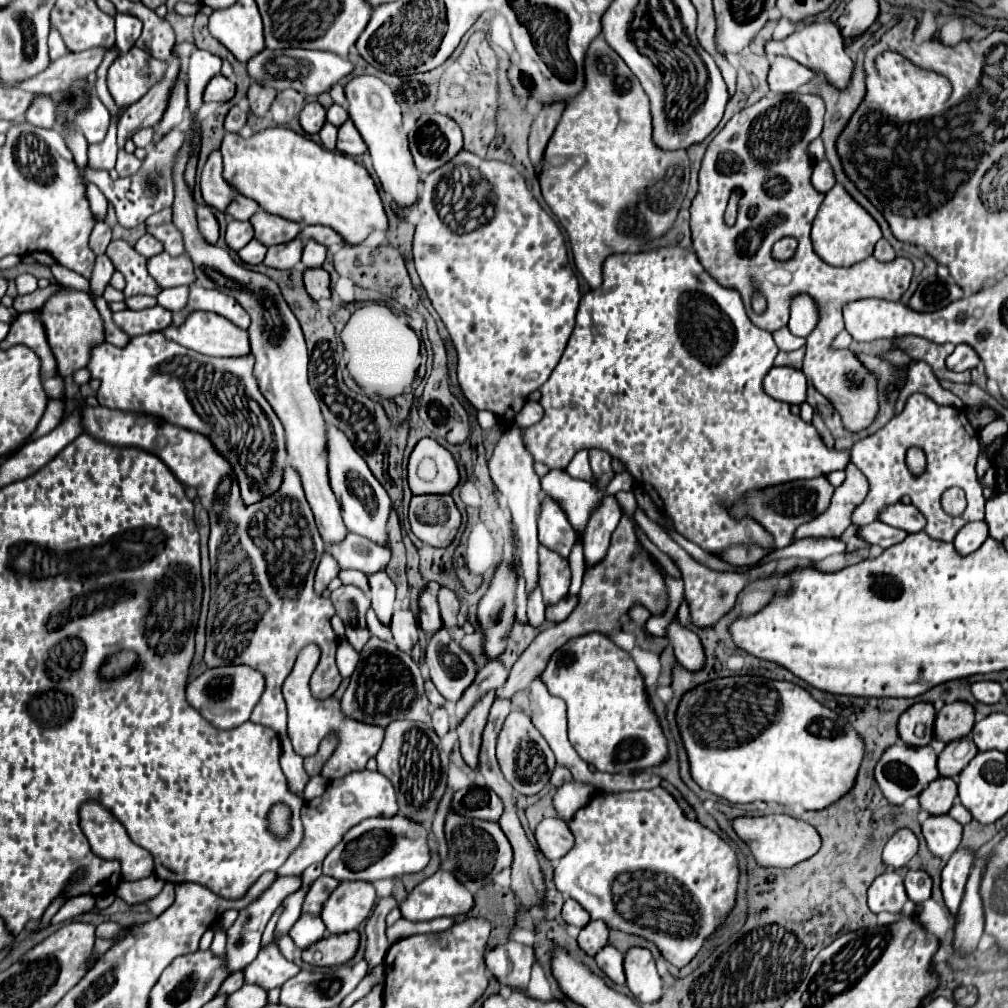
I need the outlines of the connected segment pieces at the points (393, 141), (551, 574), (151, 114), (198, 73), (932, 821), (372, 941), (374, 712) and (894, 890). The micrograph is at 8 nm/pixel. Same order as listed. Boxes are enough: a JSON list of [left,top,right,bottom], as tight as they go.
[[346,75,420,207],[540,545,570,605],[118,55,182,147],[188,49,222,119],[922,815,962,859],[364,897,398,974],[340,635,430,727],[868,871,908,913]]

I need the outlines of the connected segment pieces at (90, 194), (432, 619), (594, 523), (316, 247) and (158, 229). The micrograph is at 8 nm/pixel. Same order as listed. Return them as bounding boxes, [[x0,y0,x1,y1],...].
[[86,183,108,219],[418,589,442,633],[584,495,622,567],[302,239,326,267],[146,223,186,255]]

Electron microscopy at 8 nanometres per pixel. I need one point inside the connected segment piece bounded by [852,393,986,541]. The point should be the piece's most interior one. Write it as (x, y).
(953, 444)

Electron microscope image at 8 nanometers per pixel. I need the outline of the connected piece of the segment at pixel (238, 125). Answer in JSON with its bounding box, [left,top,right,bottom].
[224,105,248,133]

